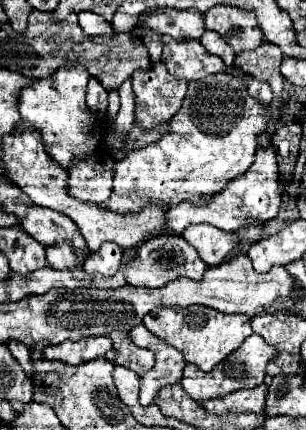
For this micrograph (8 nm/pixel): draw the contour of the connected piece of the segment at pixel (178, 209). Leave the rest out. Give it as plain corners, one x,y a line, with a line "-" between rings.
273,146
257,148
253,166
237,176
221,194
213,194
209,202
201,202
201,206
193,206
193,202
181,202
181,206
171,206
165,212
165,222
173,234
183,234
189,224
211,224
227,232
235,232
245,222
267,222
273,220
279,212
281,204
281,188
279,188
279,170
275,160

